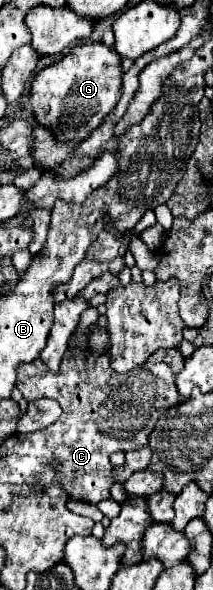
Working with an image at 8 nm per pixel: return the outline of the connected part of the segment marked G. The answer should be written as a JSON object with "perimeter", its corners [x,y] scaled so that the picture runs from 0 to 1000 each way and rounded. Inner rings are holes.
{"perimeter":[[[474,71],[343,78],[277,105],[202,115],[146,142],[136,169],[174,210],[221,217],[277,241],[408,237],[549,176],[568,163],[568,125],[568,98],[531,81]]]}

